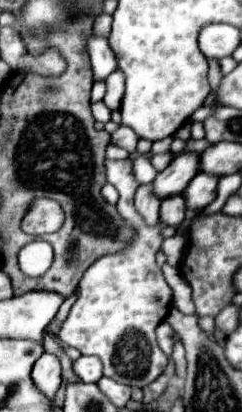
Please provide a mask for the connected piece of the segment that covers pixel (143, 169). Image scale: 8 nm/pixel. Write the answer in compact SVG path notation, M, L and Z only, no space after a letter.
M138 157L138 159L134 161L134 173L136 173L136 179L140 179L142 183L150 183L152 177L154 177L158 171L150 165L150 159Z

